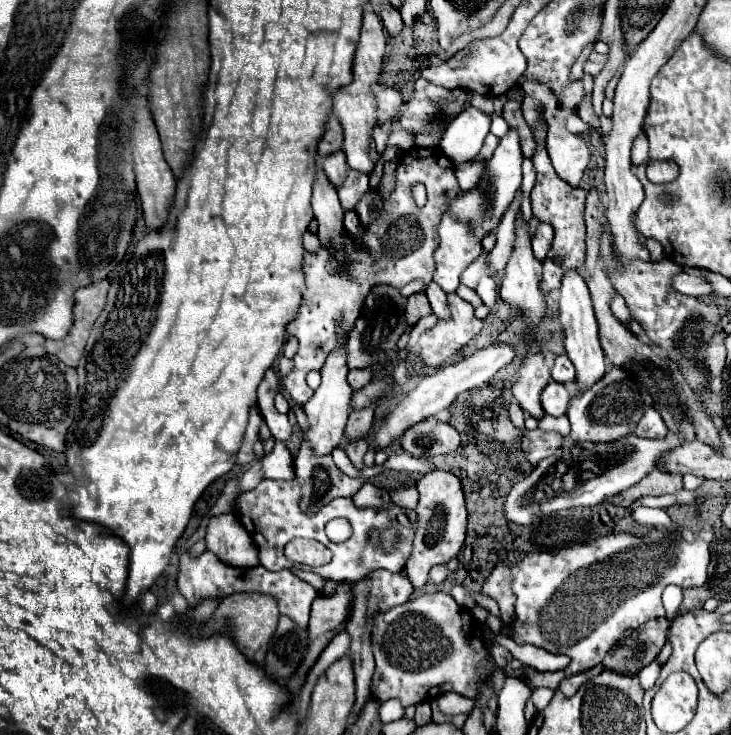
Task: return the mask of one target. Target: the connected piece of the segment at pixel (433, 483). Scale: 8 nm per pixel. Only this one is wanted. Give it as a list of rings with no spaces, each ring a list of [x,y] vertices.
[[[430,472],[424,474],[416,488],[420,492],[420,502],[416,508],[416,538],[414,550],[402,568],[414,588],[422,588],[428,580],[428,572],[436,564],[446,564],[452,558],[458,558],[460,548],[464,546],[466,536],[466,502],[462,494],[460,480],[450,472]]]

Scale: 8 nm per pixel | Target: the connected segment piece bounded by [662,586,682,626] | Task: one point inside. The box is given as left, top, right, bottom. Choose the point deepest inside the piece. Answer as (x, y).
(671, 603)

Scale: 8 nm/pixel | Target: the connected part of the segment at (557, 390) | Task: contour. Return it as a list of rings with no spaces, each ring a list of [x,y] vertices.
[[[550,380],[548,386],[542,390],[540,396],[542,402],[542,410],[550,416],[562,416],[568,410],[568,402],[570,402],[570,394],[566,390],[566,386]]]

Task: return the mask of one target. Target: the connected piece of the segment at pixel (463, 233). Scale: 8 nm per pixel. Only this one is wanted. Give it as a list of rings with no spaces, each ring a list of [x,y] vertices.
[[[510,128],[502,138],[494,152],[494,156],[486,162],[486,174],[480,182],[480,188],[474,188],[468,194],[462,194],[450,204],[448,212],[442,216],[438,224],[438,236],[440,246],[434,252],[436,270],[434,270],[434,282],[440,284],[444,292],[456,292],[458,288],[458,276],[466,270],[466,266],[480,256],[482,252],[482,238],[486,232],[494,230],[498,226],[498,218],[502,218],[502,212],[510,206],[510,200],[514,198],[514,192],[518,190],[522,182],[522,152],[518,144],[518,132],[516,128]]]

